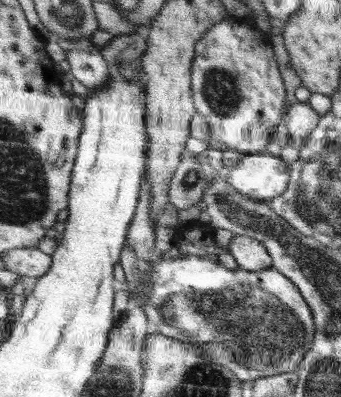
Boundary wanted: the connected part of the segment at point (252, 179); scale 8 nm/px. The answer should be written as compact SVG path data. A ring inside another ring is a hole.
M268 152L247 153L228 175L238 193L254 201L268 201L289 186L289 165Z

